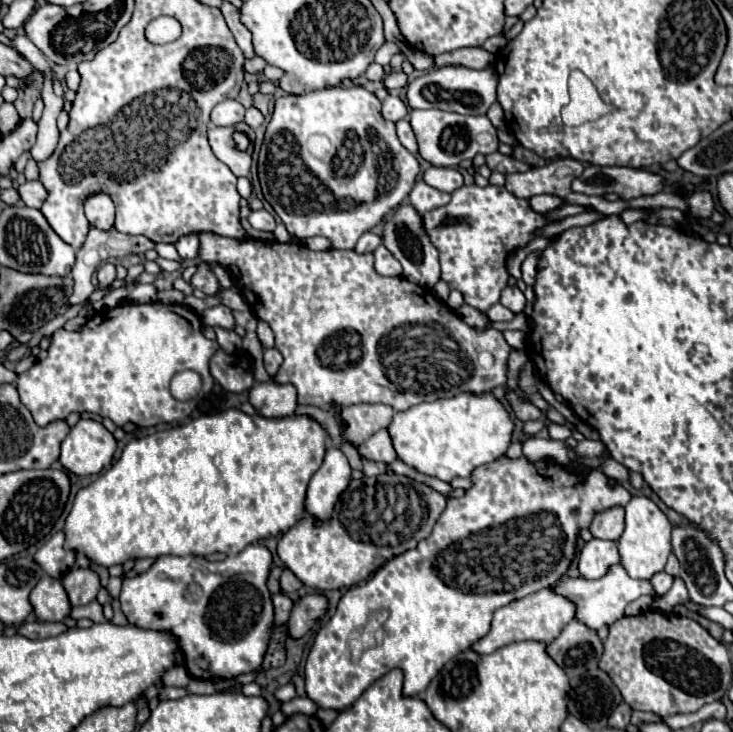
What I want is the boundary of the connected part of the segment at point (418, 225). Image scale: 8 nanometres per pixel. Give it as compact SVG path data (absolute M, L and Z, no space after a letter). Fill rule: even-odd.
M399 205L393 215L389 215L383 221L383 245L391 251L391 255L401 261L403 265L403 277L409 279L411 283L417 283L421 287L433 287L439 281L439 251L431 243L429 235L425 233L423 227L423 217L413 205Z

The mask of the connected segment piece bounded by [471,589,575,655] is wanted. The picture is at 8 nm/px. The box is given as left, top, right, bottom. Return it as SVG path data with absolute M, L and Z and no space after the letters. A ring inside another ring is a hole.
M545 589L545 591L537 591L533 595L527 595L525 599L517 599L501 609L495 611L493 615L493 623L491 623L491 631L489 635L485 635L485 639L477 641L471 649L473 651L481 651L485 653L493 653L495 649L515 643L515 641L525 641L525 639L533 639L533 641L543 641L543 643L551 643L553 639L557 639L557 635L563 631L563 627L575 617L575 605L555 593L553 589Z

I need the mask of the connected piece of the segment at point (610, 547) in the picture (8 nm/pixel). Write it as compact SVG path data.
M593 539L585 543L579 551L579 571L585 579L599 579L609 571L609 567L619 563L621 557L615 541Z

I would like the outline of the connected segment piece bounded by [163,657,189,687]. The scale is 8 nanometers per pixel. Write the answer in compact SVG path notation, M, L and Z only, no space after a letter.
M177 657L177 667L173 667L173 671L169 671L169 675L165 675L163 683L173 685L173 687L185 687L189 683L189 673L185 667L181 667L181 657Z

